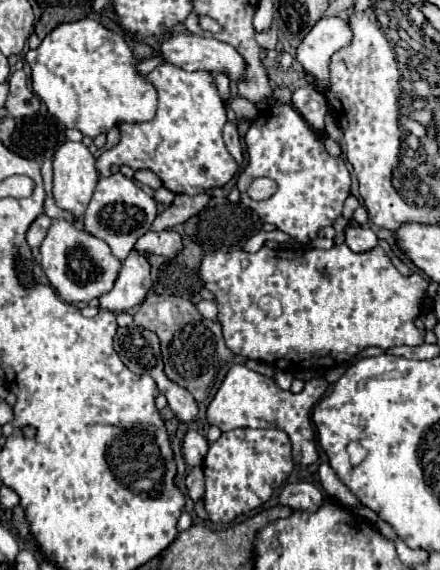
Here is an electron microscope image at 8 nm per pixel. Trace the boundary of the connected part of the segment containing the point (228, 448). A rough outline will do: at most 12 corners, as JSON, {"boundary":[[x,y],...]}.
{"boundary":[[232,429],[206,453],[204,507],[228,525],[294,469],[282,429]]}

